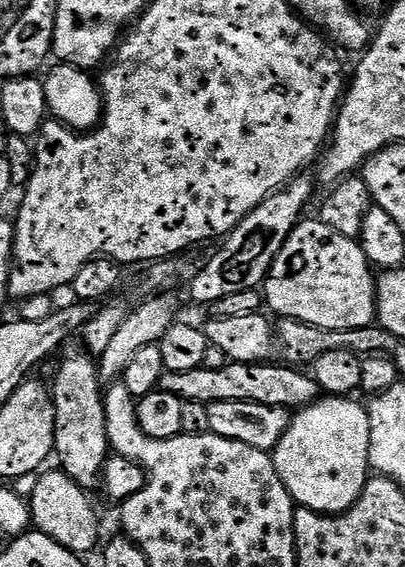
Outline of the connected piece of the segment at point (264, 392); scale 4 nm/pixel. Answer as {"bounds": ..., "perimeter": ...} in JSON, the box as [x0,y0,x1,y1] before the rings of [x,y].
{"bounds":[159,363,322,411],"perimeter":[[[229,363],[223,370],[199,368],[182,373],[166,373],[161,379],[159,389],[162,393],[176,393],[182,401],[201,401],[208,406],[216,401],[250,401],[263,403],[267,407],[283,407],[290,411],[306,409],[322,396],[317,380],[308,372],[284,363],[273,364]]]}

